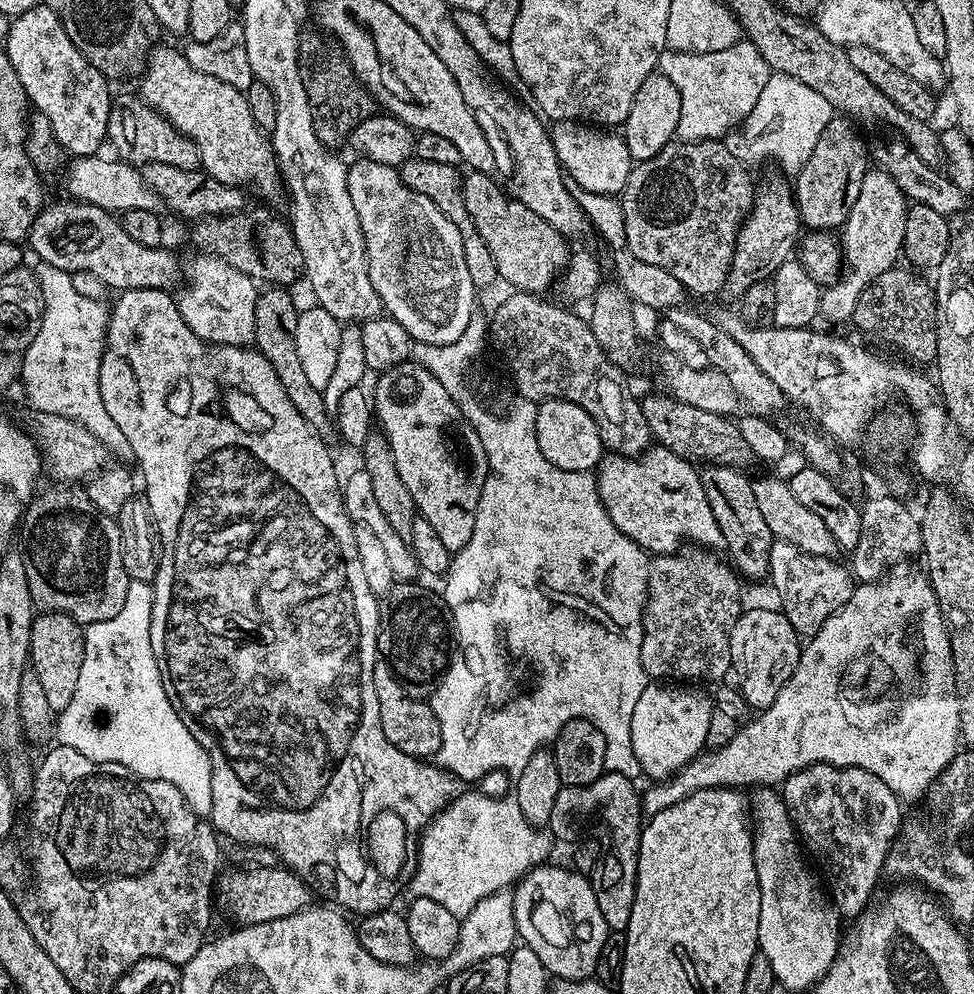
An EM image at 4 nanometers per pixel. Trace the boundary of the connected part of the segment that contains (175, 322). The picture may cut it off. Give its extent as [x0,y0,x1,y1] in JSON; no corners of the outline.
[98,288,462,918]

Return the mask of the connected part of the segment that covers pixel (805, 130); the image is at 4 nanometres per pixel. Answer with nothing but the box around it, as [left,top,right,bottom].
[738,73,834,174]

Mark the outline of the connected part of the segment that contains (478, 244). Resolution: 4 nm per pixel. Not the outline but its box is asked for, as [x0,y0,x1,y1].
[399,158,497,290]

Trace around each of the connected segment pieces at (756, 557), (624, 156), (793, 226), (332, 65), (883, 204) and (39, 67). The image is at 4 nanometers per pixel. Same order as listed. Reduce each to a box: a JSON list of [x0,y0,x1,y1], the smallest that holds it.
[[699,464,774,581],[551,120,634,196],[724,180,802,298],[298,31,378,149],[820,166,910,324],[6,2,114,158]]

